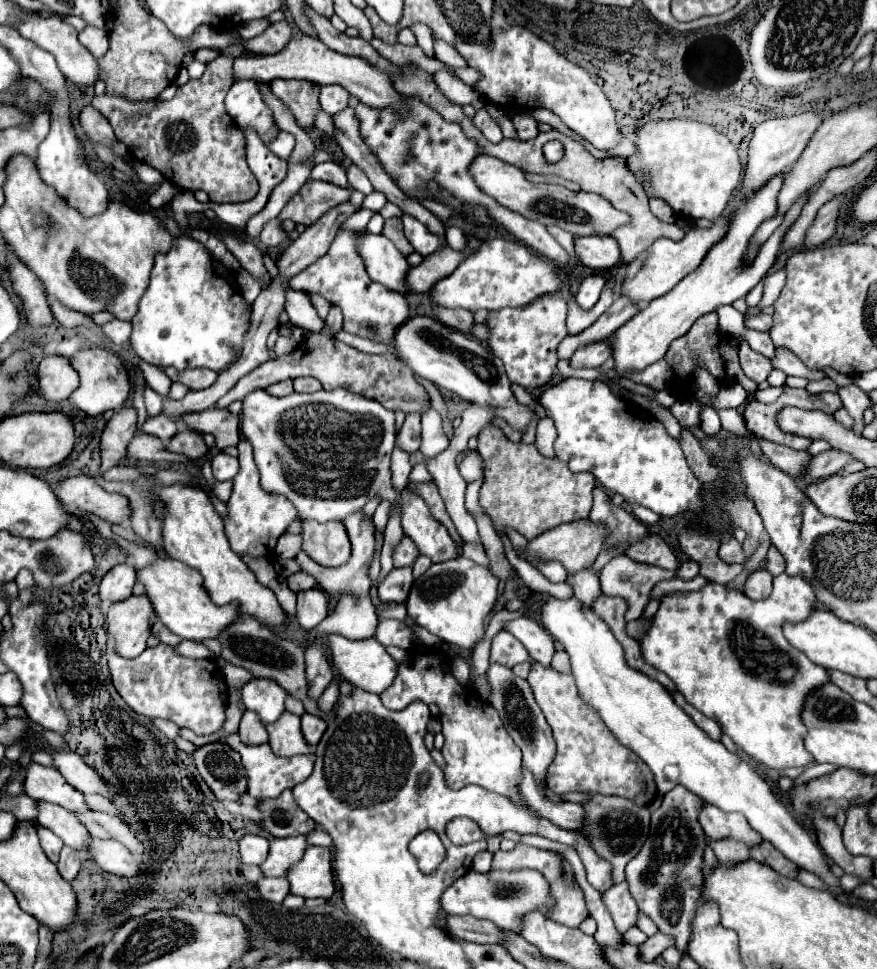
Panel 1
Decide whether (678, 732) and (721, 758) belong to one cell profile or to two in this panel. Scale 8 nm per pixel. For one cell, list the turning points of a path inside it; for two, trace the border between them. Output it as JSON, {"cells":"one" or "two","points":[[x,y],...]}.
{"cells":"one","points":[[700,741]]}

